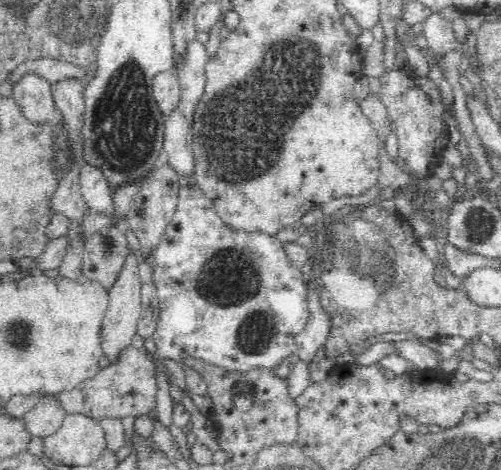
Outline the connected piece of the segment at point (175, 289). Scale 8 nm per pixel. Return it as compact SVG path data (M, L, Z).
M192 183L180 188L178 204L163 242L153 252L152 278L158 290L158 325L152 336L157 354L181 359L192 356L236 373L274 370L294 354L296 339L309 318L301 270L291 268L281 242L264 233L233 231L215 214L212 201Z

